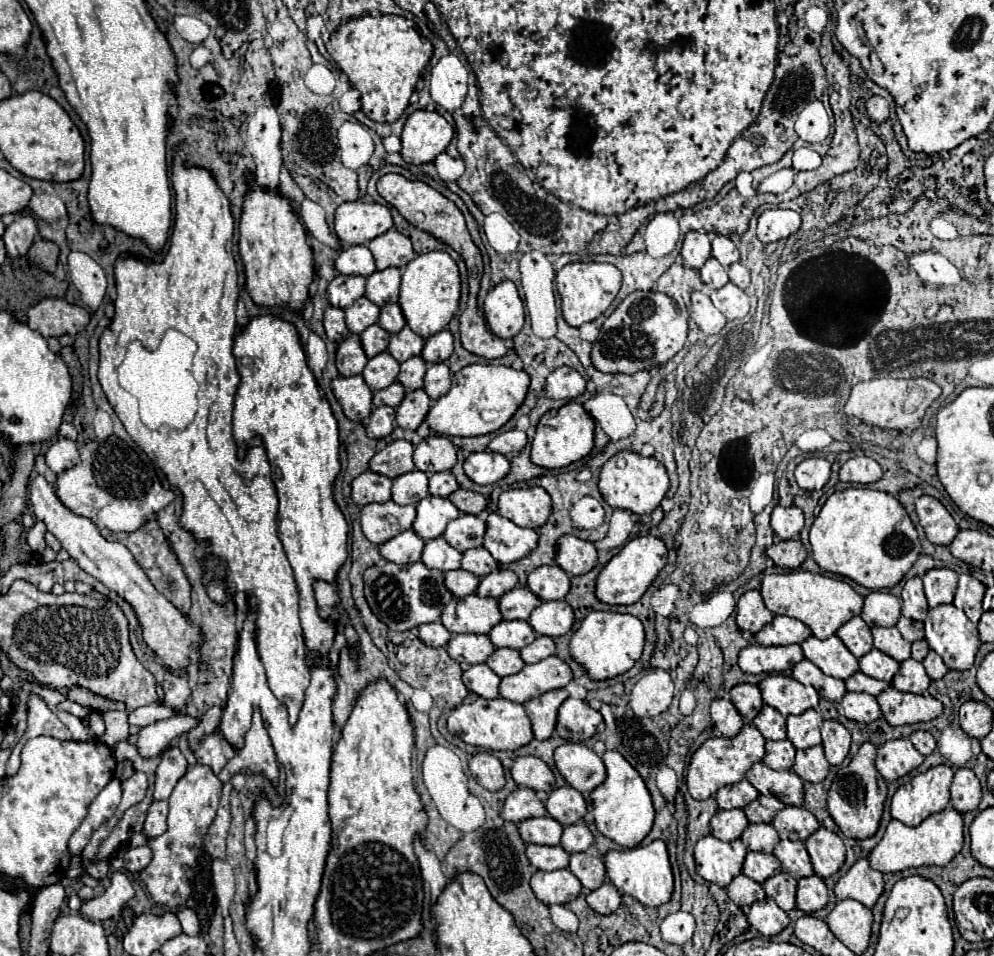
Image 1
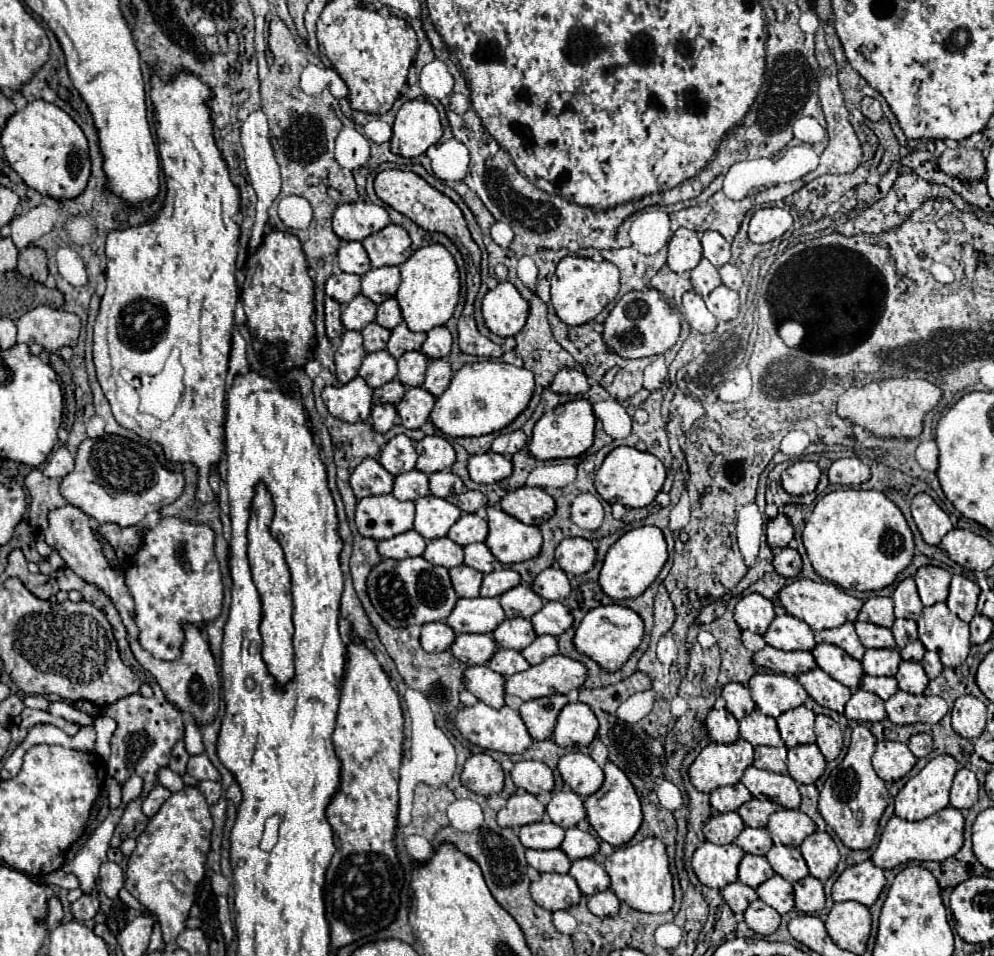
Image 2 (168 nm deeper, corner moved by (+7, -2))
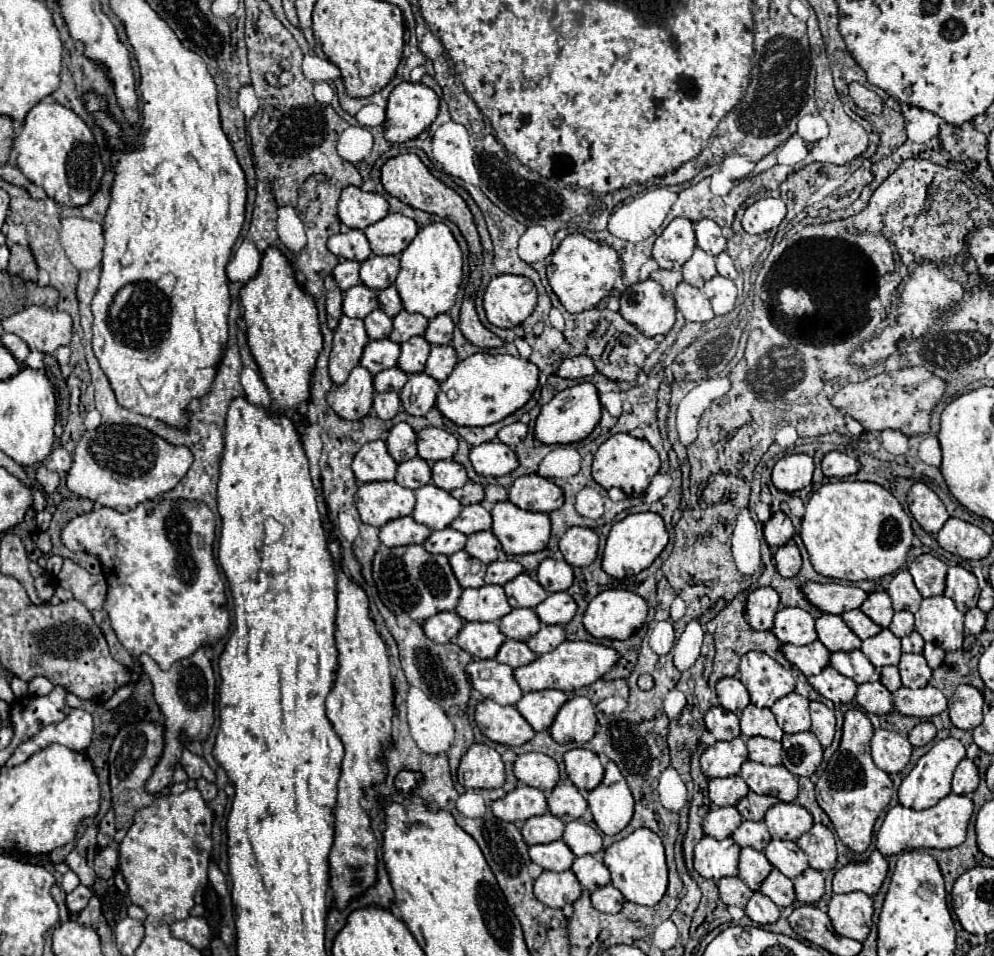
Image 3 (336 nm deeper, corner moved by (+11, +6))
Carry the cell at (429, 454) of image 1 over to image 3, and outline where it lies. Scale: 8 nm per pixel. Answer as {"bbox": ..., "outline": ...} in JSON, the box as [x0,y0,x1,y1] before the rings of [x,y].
{"bbox":[417,427,457,463],"outline":[[[425,427],[417,435],[417,451],[419,457],[427,463],[435,463],[441,459],[451,459],[457,451],[457,439],[439,427]]]}

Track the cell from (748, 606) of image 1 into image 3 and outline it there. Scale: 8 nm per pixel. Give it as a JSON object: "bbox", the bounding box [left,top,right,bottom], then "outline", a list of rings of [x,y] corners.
{"bbox":[745,587,779,631],"outline":[[[757,587],[747,595],[745,611],[749,625],[757,631],[767,631],[773,627],[773,617],[779,609],[779,595],[771,587]]]}

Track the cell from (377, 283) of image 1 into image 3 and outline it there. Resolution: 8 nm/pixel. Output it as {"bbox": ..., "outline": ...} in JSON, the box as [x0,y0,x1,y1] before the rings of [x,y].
{"bbox":[361,255,399,291],"outline":[[[371,255],[361,263],[361,281],[373,291],[387,289],[395,283],[399,273],[399,257],[397,255]]]}

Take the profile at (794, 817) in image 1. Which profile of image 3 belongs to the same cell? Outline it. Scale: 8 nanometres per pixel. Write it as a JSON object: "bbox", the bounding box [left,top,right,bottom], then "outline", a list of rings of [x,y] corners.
{"bbox":[765,803,813,841],"outline":[[[775,803],[765,813],[765,825],[769,827],[771,837],[797,841],[813,825],[811,813],[799,803]]]}

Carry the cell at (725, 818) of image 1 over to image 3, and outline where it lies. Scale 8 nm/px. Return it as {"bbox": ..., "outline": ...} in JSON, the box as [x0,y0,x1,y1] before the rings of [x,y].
{"bbox":[703,807,741,839],"outline":[[[713,807],[703,819],[703,831],[709,837],[725,839],[741,825],[741,815],[735,807]]]}

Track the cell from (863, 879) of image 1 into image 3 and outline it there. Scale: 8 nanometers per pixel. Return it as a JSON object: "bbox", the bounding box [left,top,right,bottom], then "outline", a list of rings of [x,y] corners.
{"bbox":[833,851,887,895],"outline":[[[873,851],[871,857],[863,863],[849,863],[835,871],[833,893],[851,893],[863,891],[865,895],[875,895],[887,875],[887,861],[879,851]]]}

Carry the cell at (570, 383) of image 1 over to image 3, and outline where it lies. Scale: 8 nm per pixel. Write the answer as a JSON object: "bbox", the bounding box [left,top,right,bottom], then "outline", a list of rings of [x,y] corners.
{"bbox":[557,355,597,379],"outline":[[[585,355],[563,359],[563,363],[557,371],[557,375],[563,379],[585,379],[585,377],[591,377],[595,373],[597,373],[597,369],[595,369],[593,361]]]}

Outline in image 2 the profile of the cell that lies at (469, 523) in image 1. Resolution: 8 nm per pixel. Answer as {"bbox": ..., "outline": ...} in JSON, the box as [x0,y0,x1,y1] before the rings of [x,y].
{"bbox":[447,513,487,545],"outline":[[[463,513],[461,519],[449,529],[447,537],[459,545],[469,545],[487,539],[487,521],[475,513]]]}

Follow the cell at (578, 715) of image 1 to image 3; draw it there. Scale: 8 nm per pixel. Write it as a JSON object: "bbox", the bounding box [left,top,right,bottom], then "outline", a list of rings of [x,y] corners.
{"bbox":[551,697,595,743],"outline":[[[571,697],[557,713],[551,725],[551,737],[557,743],[585,743],[595,735],[595,707],[587,697]]]}

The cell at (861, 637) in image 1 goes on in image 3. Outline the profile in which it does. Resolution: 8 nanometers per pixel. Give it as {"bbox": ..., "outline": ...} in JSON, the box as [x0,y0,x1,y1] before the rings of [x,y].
{"bbox":[815,613,861,651],"outline":[[[823,613],[815,621],[819,641],[829,649],[829,651],[853,651],[861,647],[861,639],[845,625],[841,615],[829,615]]]}

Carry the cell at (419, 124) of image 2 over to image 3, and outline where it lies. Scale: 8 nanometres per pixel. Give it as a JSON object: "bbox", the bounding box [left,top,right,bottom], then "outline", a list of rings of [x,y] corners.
{"bbox":[385,83,439,143],"outline":[[[399,83],[387,103],[385,139],[405,143],[431,127],[439,111],[439,97],[423,83]]]}

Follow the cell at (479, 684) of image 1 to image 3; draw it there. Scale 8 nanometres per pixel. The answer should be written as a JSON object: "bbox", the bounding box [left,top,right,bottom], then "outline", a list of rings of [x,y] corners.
{"bbox":[465,659,523,705],"outline":[[[473,659],[465,671],[473,689],[499,705],[513,705],[523,695],[513,677],[513,669],[509,665],[497,663],[495,659]]]}

